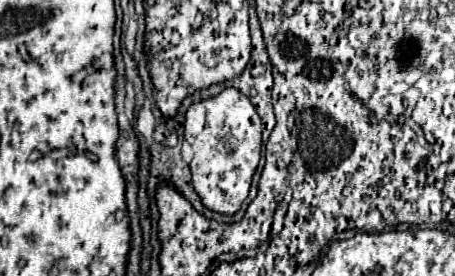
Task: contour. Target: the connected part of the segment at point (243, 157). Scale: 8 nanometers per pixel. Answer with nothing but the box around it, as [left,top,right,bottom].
[184,87,260,215]

